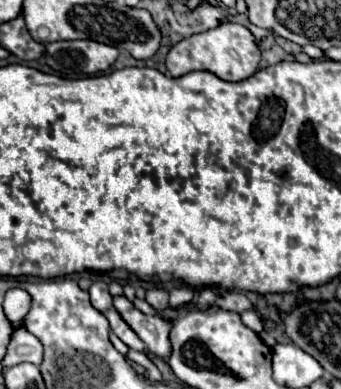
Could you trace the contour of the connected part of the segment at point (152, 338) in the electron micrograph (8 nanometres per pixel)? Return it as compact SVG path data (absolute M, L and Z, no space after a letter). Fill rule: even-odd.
M126 296L114 298L114 308L120 312L120 316L126 320L126 324L142 338L146 348L152 356L160 360L168 360L172 354L172 344L168 340L172 320L162 318L160 314L144 314L140 312Z

